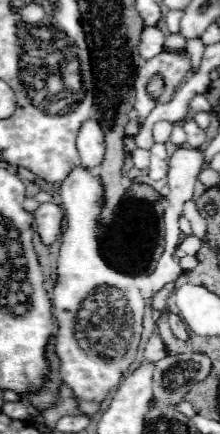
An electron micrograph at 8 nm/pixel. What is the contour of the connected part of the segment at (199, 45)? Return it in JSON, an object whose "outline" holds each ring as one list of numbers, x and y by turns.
{"outline":[[190,39,188,41,188,47,186,47,186,53,190,55,190,61,192,61,192,71,198,69,200,65,200,59,202,59,202,53,204,53,204,43,202,39]]}

